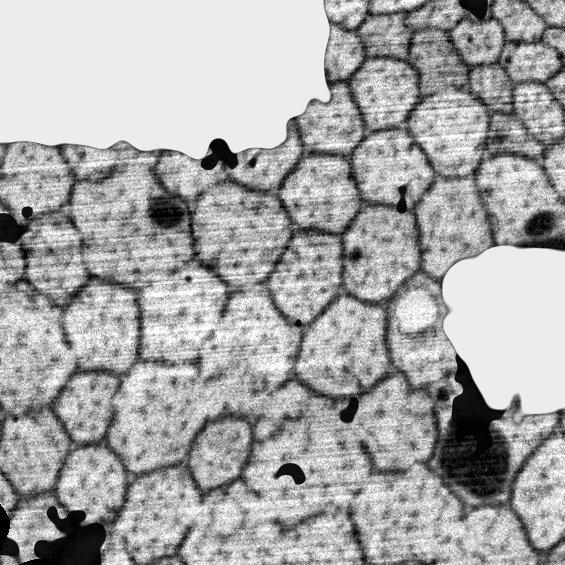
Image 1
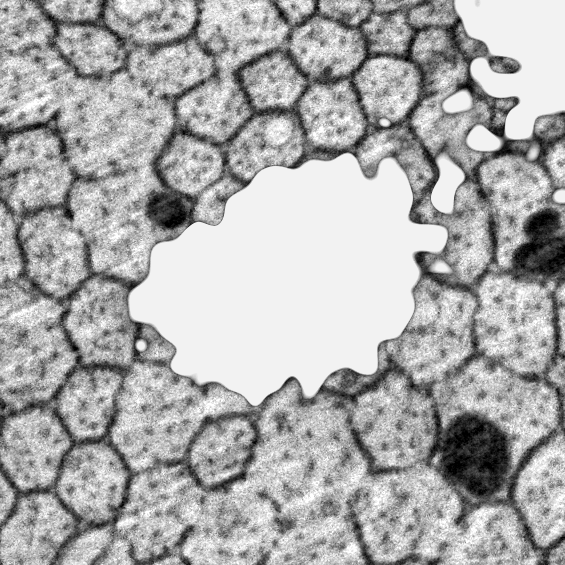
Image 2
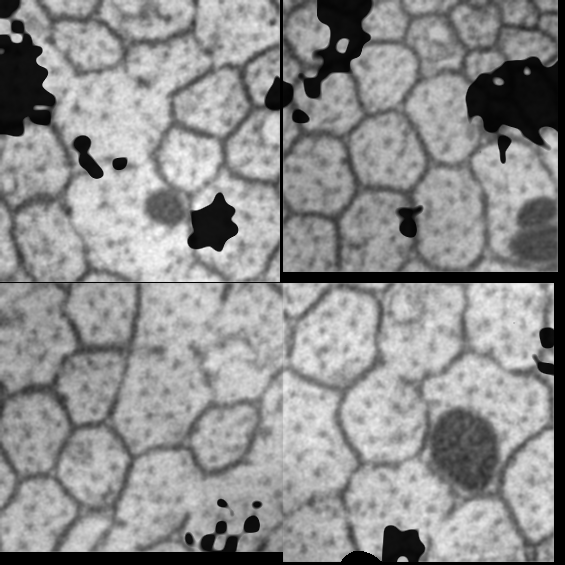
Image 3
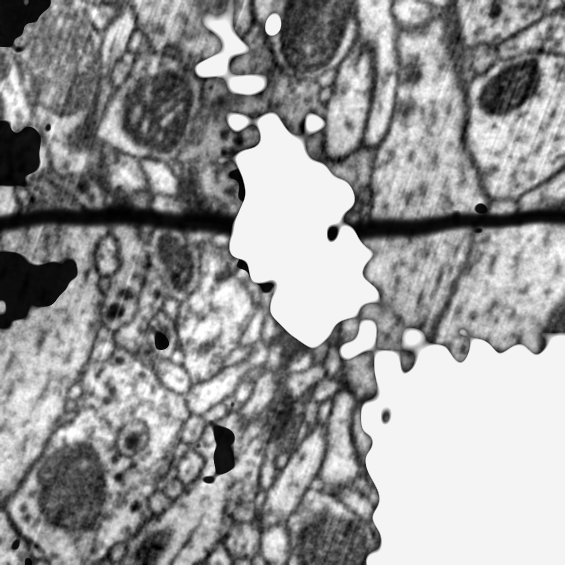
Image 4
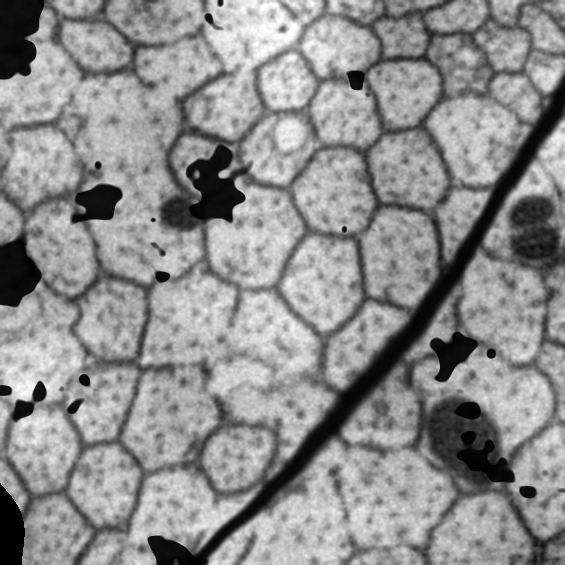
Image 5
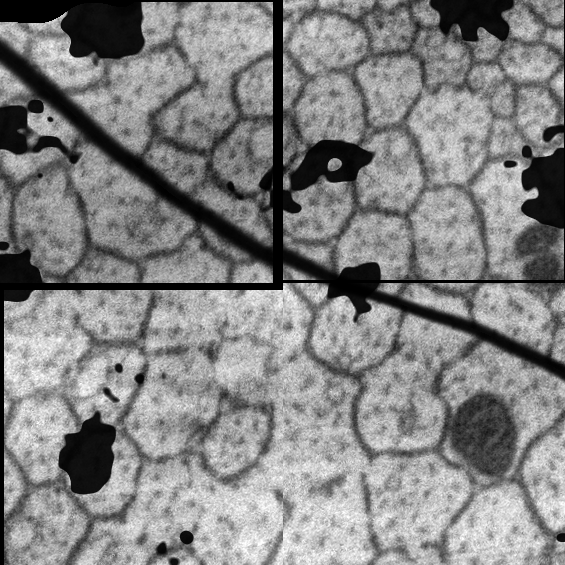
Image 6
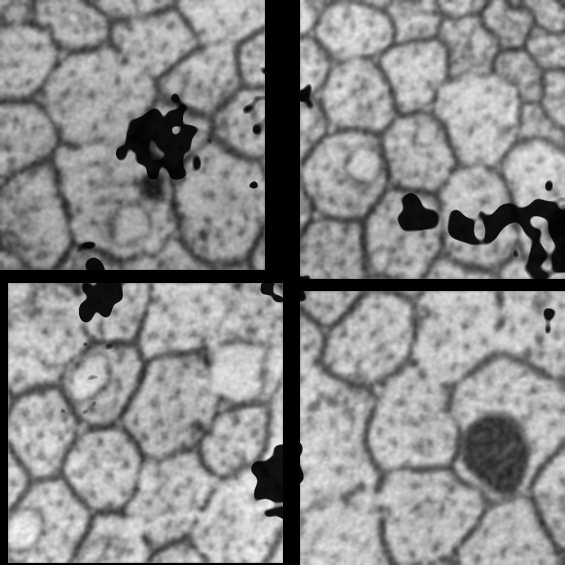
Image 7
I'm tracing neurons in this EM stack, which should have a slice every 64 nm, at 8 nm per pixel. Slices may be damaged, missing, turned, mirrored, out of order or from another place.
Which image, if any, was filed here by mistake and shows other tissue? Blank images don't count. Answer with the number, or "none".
4

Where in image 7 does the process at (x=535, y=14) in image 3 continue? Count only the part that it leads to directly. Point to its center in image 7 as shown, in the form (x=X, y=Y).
(x=550, y=14)

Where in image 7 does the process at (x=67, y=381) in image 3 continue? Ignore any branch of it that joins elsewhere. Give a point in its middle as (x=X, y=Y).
(x=127, y=367)

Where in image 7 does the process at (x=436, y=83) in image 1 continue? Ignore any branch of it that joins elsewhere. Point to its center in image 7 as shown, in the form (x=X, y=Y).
(x=473, y=48)

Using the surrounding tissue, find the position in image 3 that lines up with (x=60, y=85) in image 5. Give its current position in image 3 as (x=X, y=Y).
(x=52, y=80)

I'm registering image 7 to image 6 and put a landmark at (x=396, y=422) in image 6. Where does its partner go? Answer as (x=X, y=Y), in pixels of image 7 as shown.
(x=409, y=438)

